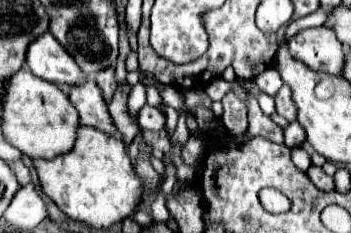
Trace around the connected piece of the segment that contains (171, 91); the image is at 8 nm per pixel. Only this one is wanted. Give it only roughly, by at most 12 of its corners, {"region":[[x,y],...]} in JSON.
{"region":[[158,86],[162,100],[184,108],[184,90],[178,86]]}

